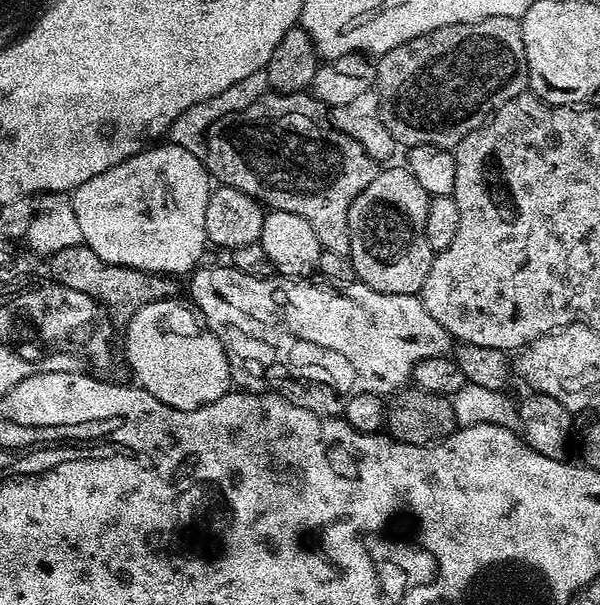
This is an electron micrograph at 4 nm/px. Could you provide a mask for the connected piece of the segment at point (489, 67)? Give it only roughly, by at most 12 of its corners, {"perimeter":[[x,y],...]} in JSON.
{"perimeter":[[513,16],[441,26],[375,67],[396,145],[453,150],[528,91]]}

